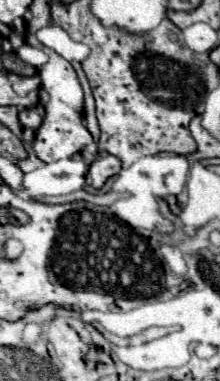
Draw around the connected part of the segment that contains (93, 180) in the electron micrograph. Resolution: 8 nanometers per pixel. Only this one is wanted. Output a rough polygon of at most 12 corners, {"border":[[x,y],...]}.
{"border":[[98,155],[88,171],[90,185],[102,189],[120,171],[114,155]]}

